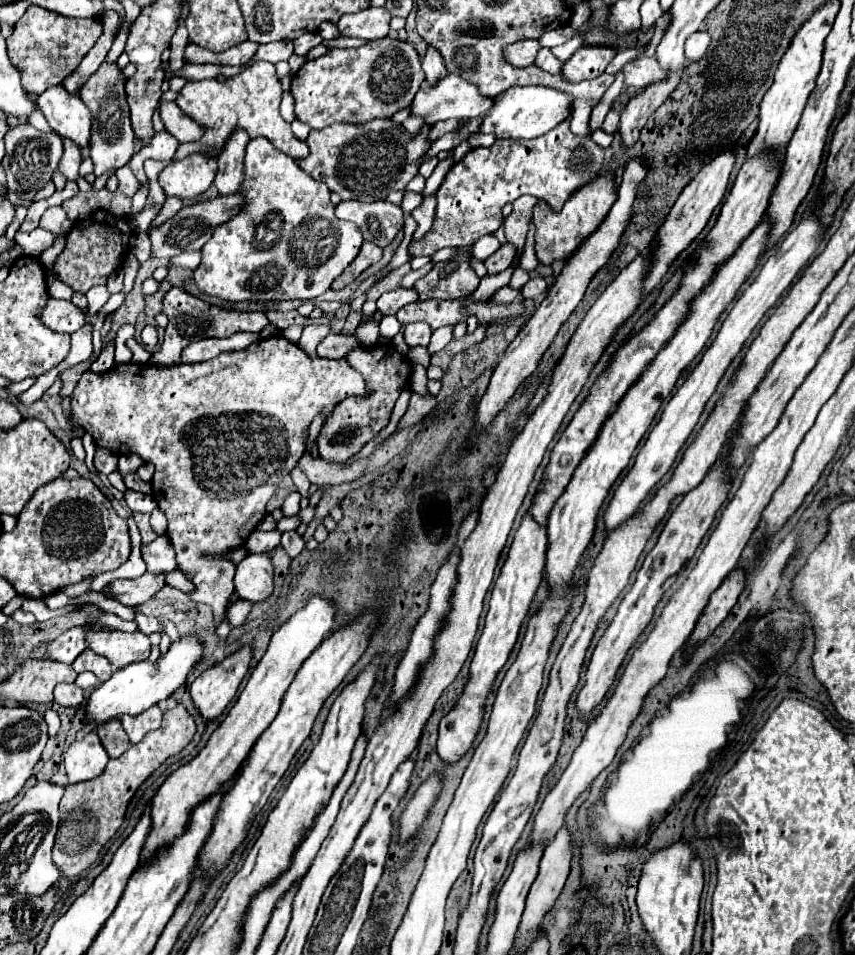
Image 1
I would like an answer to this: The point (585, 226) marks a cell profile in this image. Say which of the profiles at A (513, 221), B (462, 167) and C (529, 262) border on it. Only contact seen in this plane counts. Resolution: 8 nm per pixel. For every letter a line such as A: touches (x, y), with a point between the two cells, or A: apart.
A: touches (532, 213)
B: touches (570, 196)
C: touches (533, 244)

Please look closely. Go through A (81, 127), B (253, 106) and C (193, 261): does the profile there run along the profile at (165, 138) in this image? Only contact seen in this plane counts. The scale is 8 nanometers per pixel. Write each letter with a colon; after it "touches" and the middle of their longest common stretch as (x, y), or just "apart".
A: apart
B: touches (174, 152)
C: apart

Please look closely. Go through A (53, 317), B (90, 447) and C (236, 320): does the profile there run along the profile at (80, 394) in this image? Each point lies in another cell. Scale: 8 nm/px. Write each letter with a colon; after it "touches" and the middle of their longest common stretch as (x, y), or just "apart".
A: apart
B: touches (92, 438)
C: touches (163, 367)

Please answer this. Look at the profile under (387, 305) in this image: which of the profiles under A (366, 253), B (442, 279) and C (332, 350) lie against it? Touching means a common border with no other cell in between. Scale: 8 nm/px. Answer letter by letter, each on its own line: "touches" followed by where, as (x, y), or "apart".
A: apart
B: touches (417, 293)
C: apart

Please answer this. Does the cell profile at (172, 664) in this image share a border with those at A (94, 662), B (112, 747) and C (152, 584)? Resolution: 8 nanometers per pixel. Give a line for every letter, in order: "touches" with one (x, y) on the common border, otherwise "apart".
A: touches (108, 678)
B: touches (106, 722)
C: apart

